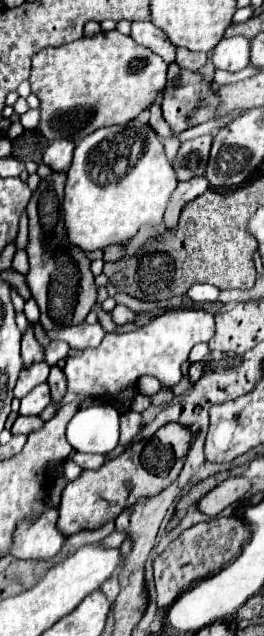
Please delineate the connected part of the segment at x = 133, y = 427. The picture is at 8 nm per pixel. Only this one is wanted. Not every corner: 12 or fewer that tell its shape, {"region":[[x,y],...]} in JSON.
{"region":[[136,411],[120,415],[120,445],[130,445],[142,429]]}

